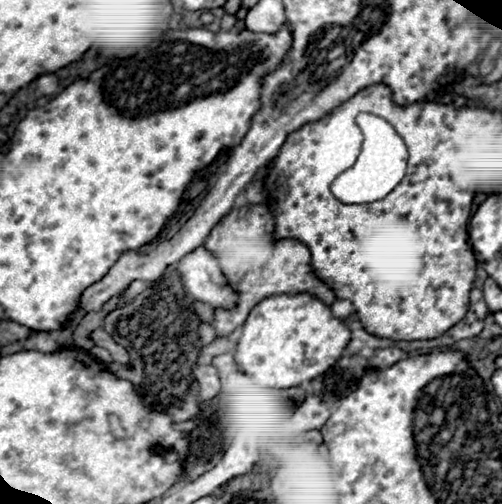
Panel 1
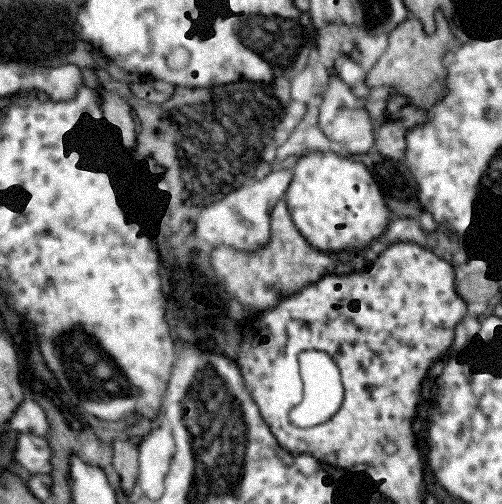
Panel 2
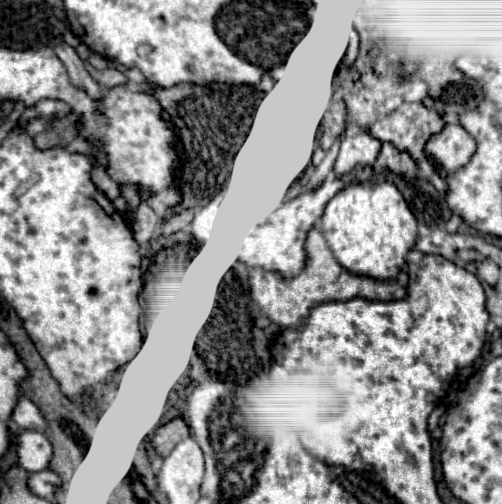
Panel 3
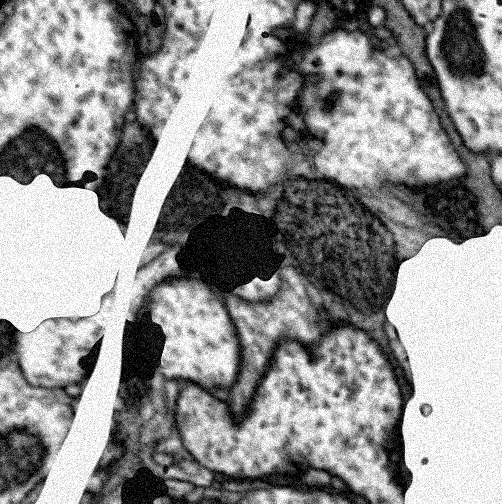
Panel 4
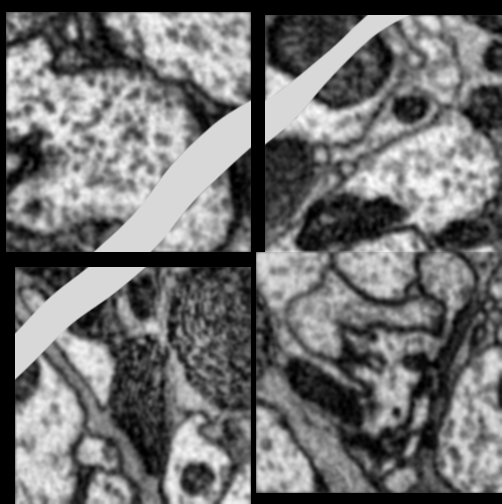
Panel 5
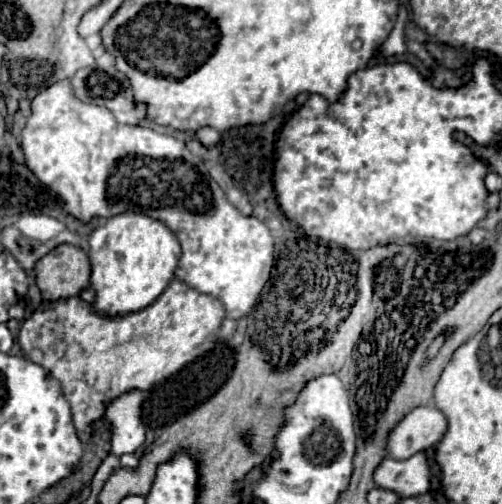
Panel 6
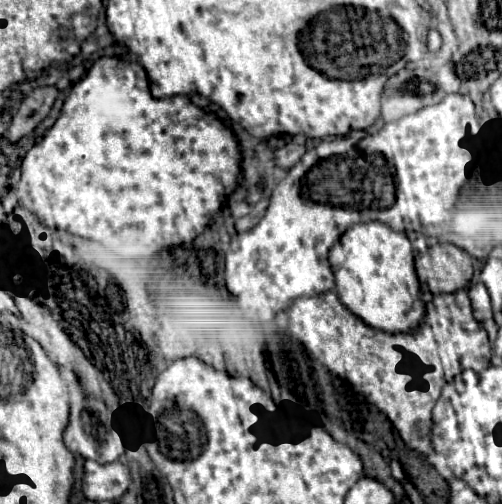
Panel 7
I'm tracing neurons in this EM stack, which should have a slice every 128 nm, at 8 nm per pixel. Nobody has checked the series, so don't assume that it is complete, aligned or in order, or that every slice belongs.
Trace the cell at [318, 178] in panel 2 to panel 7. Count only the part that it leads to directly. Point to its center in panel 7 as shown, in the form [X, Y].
[374, 268]

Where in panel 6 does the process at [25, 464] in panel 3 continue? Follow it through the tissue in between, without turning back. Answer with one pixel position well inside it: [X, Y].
[408, 478]

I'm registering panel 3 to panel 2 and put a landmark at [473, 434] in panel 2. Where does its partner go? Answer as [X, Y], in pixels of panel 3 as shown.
[490, 442]

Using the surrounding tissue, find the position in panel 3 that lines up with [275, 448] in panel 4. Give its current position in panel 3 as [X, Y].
[436, 362]

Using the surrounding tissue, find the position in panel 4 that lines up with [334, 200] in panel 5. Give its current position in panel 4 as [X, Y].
[157, 264]

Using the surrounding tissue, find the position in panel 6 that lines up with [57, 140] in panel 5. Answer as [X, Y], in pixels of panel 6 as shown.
[437, 145]

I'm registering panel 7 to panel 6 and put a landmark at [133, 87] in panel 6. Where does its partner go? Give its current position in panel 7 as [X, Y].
[368, 87]

